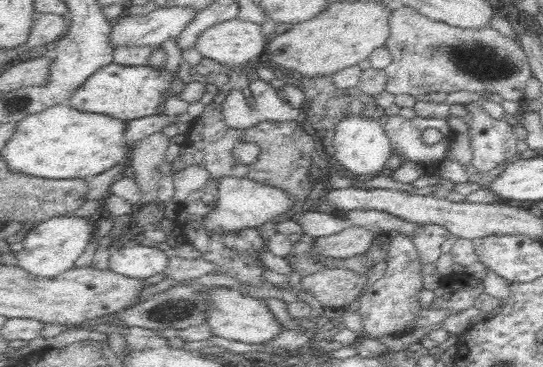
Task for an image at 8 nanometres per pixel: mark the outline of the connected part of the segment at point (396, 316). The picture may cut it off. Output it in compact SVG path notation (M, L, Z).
M399 234L389 239L387 267L384 274L358 299L358 312L361 315L364 337L359 339L377 339L382 336L405 336L413 328L410 323L419 318L422 310L419 303L419 292L423 289L423 265L419 252L411 236Z

